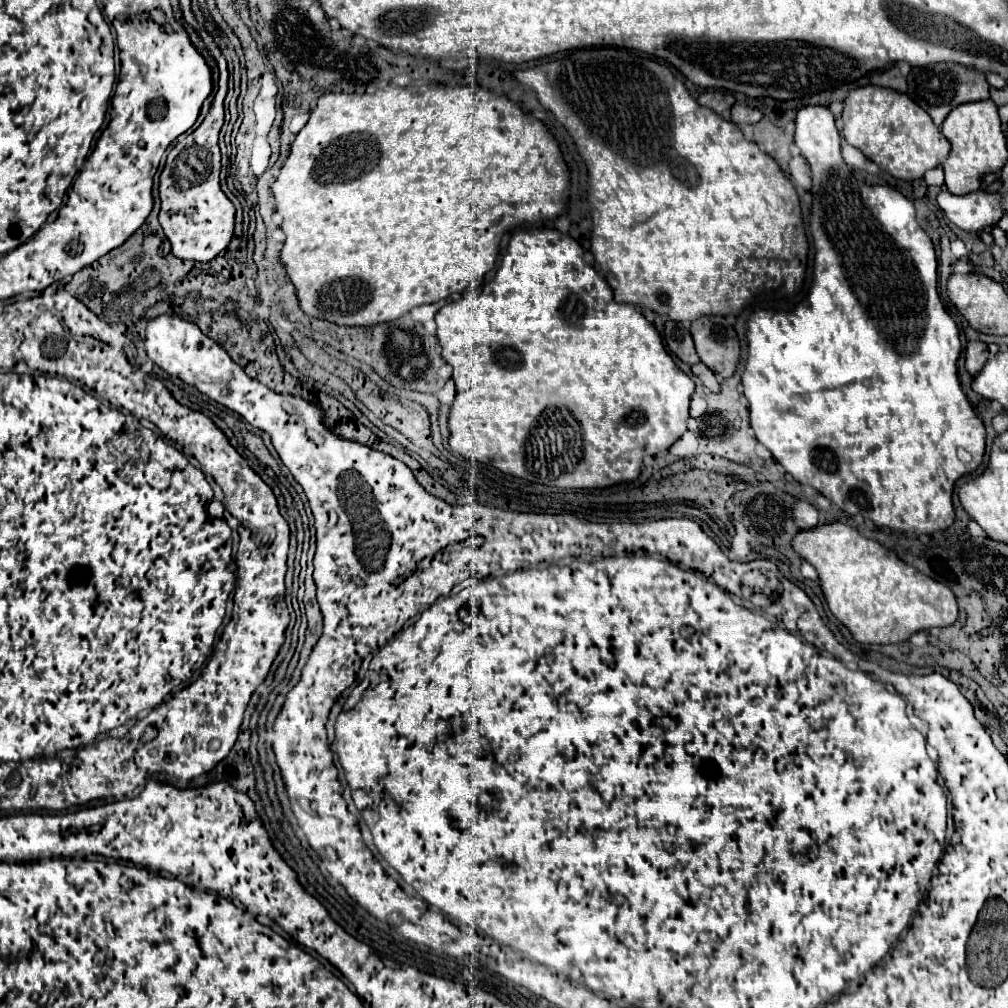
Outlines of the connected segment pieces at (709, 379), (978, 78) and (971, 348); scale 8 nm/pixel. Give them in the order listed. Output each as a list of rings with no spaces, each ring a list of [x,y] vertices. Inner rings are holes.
[[[702,362],[692,364],[692,374],[694,374],[694,376],[698,376],[698,378],[702,380],[702,384],[704,384],[710,392],[718,392],[718,390],[720,390],[720,384],[718,384],[718,380],[716,380],[714,372],[712,372],[706,364],[702,364]]]
[[[932,64],[928,68],[912,68],[908,74],[908,96],[924,108],[936,126],[944,122],[948,112],[964,102],[978,102],[988,98],[988,82],[986,76],[958,64]]]
[[[968,342],[966,346],[966,370],[974,376],[982,370],[982,366],[986,364],[986,360],[990,358],[990,352],[988,352],[988,346],[986,342]]]

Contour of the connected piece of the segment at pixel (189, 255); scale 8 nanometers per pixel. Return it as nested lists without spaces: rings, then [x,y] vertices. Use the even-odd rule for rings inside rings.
[[[214,56],[220,68],[218,92],[212,102],[208,118],[188,136],[180,138],[166,158],[166,166],[160,176],[160,224],[166,238],[172,244],[172,254],[180,260],[210,262],[230,242],[234,234],[234,204],[220,188],[220,148],[218,134],[224,124],[224,98],[228,92],[226,60]]]

